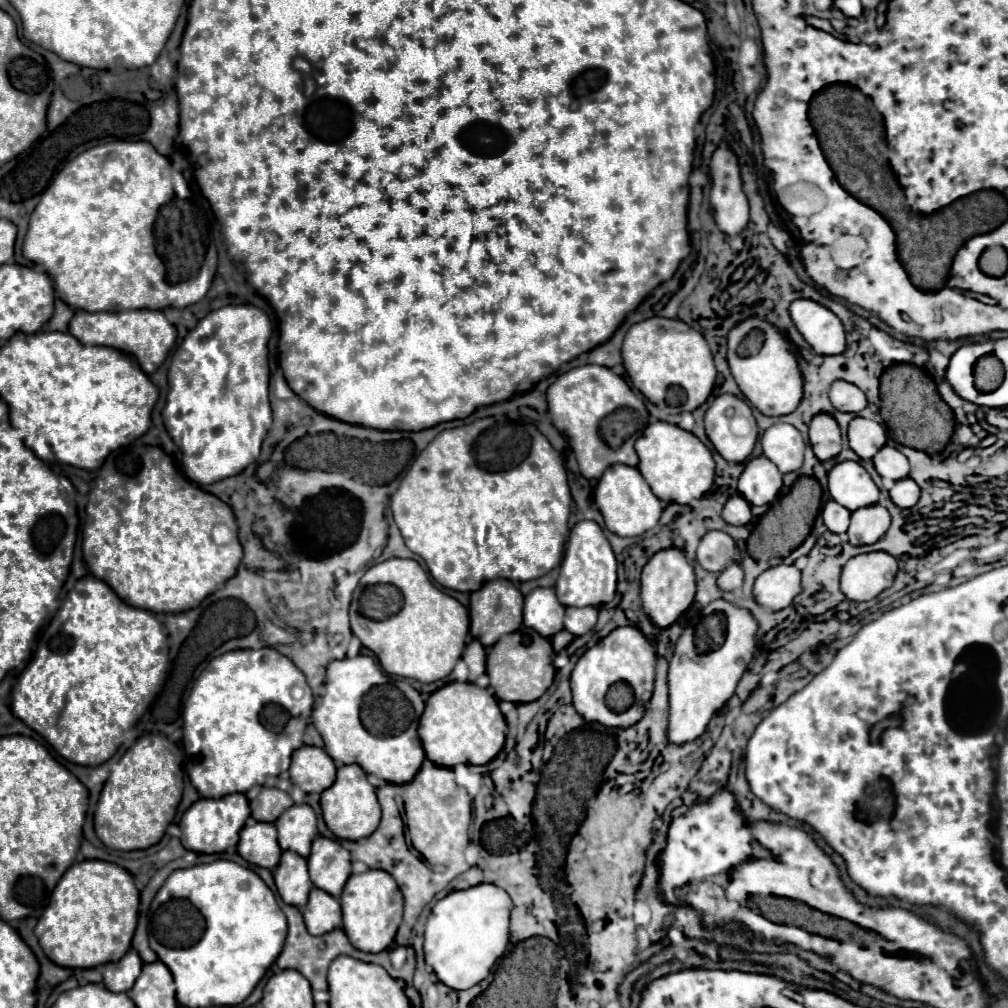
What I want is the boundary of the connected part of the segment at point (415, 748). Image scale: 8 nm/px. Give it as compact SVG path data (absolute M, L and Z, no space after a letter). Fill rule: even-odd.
M368 655L340 659L328 665L324 697L312 713L326 753L340 763L356 763L366 773L394 785L412 783L424 761L418 739L418 717L406 695Z

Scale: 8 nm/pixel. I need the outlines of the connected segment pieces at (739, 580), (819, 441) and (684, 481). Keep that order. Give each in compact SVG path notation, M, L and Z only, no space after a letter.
M730 563L720 575L718 575L718 587L724 591L736 591L744 583L744 571L738 563Z
M816 415L810 423L810 443L820 461L828 461L840 453L840 427L832 415Z
M650 423L644 433L636 439L636 453L640 457L638 471L654 491L654 495L664 503L688 505L692 499L700 499L714 483L714 459L708 447L692 433L664 423Z

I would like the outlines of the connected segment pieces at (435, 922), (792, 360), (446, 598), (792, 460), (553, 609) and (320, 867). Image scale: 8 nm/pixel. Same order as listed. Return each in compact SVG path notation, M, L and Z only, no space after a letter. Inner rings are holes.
M480 883L464 891L452 891L440 899L426 921L424 955L438 979L452 989L470 989L484 981L492 965L508 947L508 921L512 899L496 885Z
M750 317L742 321L728 333L728 357L726 359L740 391L746 395L750 405L756 407L762 415L788 415L798 407L802 399L802 373L798 369L798 359L792 353L790 343L776 327L772 327L770 323L758 317ZM752 329L764 331L764 351L760 351L756 357L740 357L738 345Z
M412 559L382 561L370 567L360 583L394 583L404 595L402 611L384 621L366 619L354 611L356 603L352 605L352 633L378 657L382 669L390 675L416 679L420 683L434 683L450 675L468 641L468 609L454 597L436 589L426 571Z
M772 425L764 431L760 443L764 449L764 457L768 457L780 473L792 473L802 467L806 443L794 425Z
M538 587L524 599L524 625L536 629L542 637L552 637L562 631L564 607L556 601L554 589Z
M316 837L307 863L314 887L332 893L332 897L340 897L350 877L350 853L338 841Z

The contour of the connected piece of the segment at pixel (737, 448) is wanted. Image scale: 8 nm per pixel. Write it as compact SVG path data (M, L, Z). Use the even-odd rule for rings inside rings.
M720 395L714 399L710 409L704 417L706 435L712 441L714 449L728 461L728 463L744 463L750 453L754 451L756 439L758 439L758 425L752 417L752 409L746 401L734 397L734 395Z

